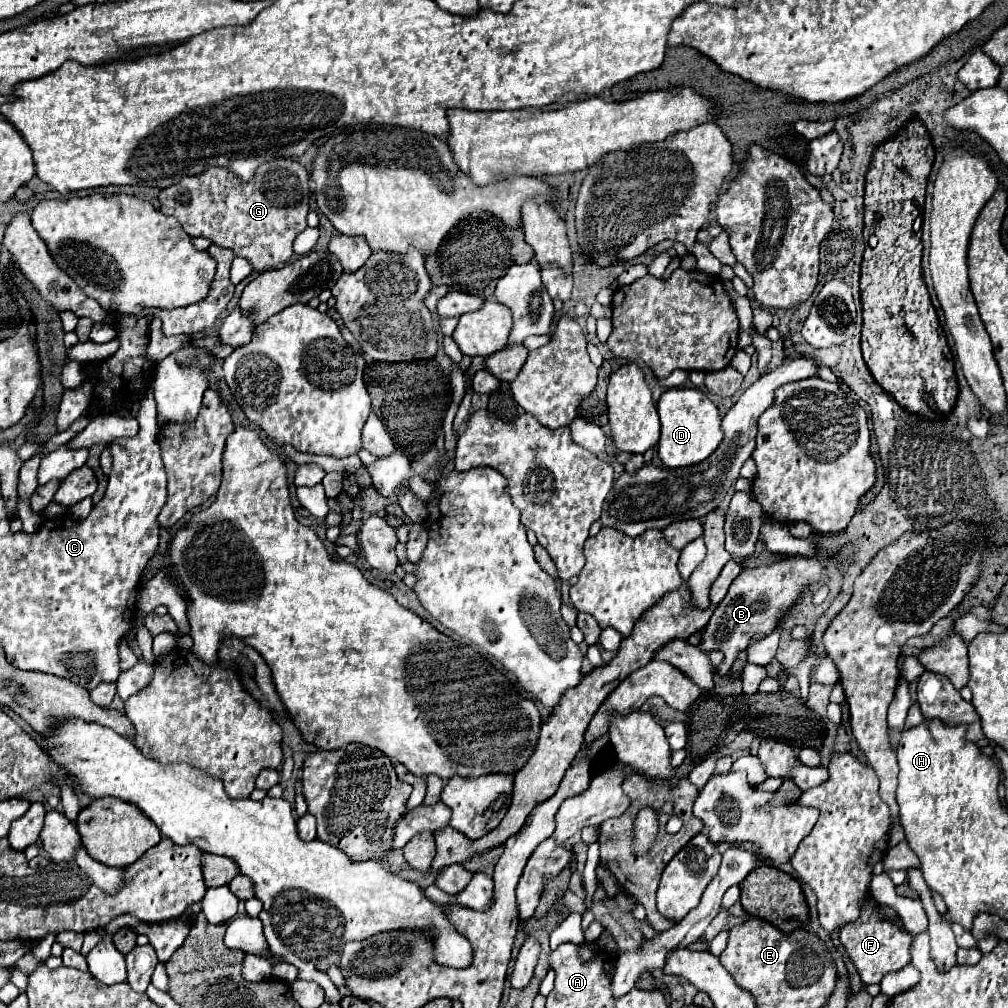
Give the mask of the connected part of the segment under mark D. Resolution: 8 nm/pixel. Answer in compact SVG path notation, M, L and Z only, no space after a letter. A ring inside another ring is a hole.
M671 388L667 390L659 404L661 418L661 438L659 438L659 458L667 468L693 466L709 458L723 440L721 416L717 406L699 388Z

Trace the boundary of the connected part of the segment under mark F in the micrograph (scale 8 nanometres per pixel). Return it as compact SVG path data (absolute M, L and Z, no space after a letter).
M869 896L867 900L861 902L859 918L841 928L841 942L847 948L847 954L853 960L863 984L879 984L885 974L897 972L911 962L909 948L911 948L913 936L903 928L899 928L897 924L893 924L891 920L883 918L877 906L879 904Z

